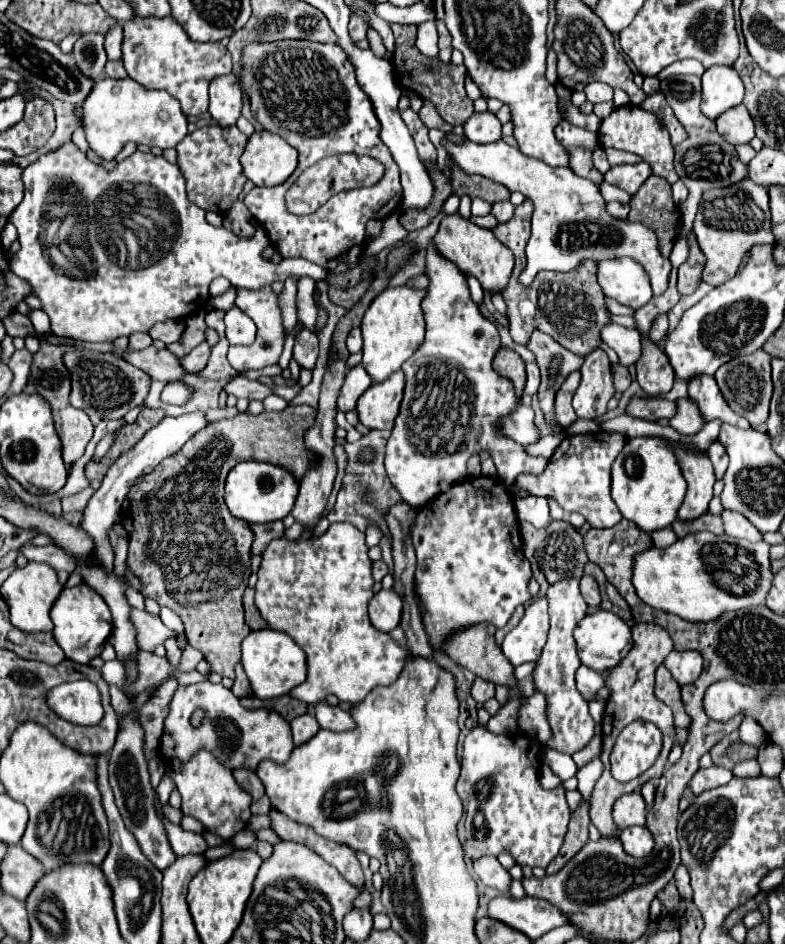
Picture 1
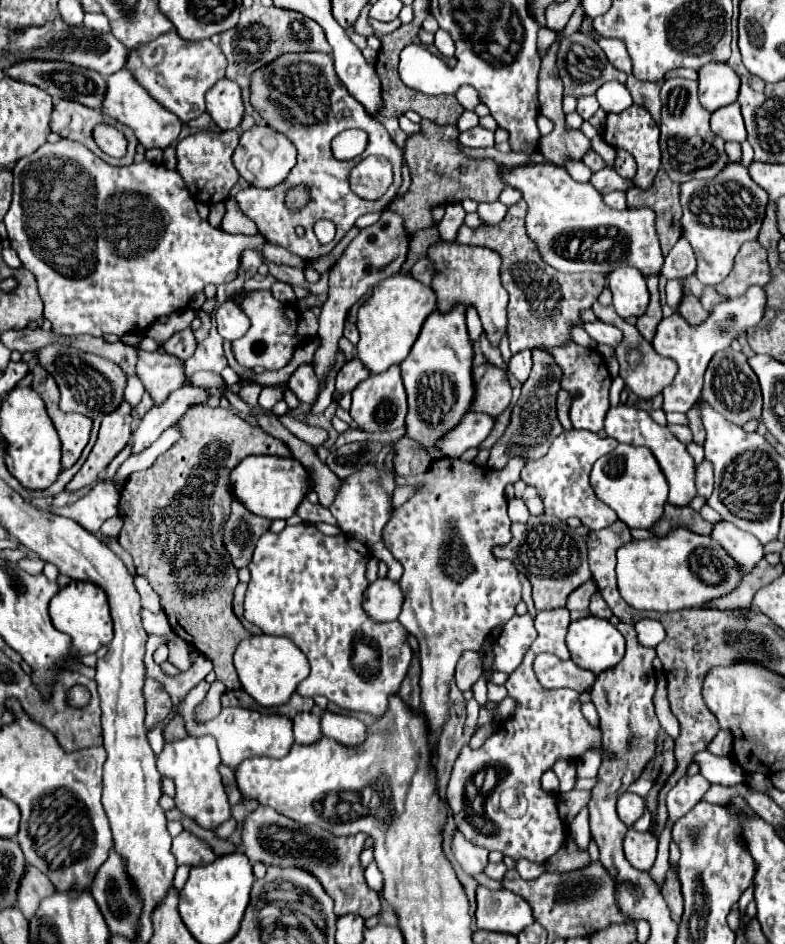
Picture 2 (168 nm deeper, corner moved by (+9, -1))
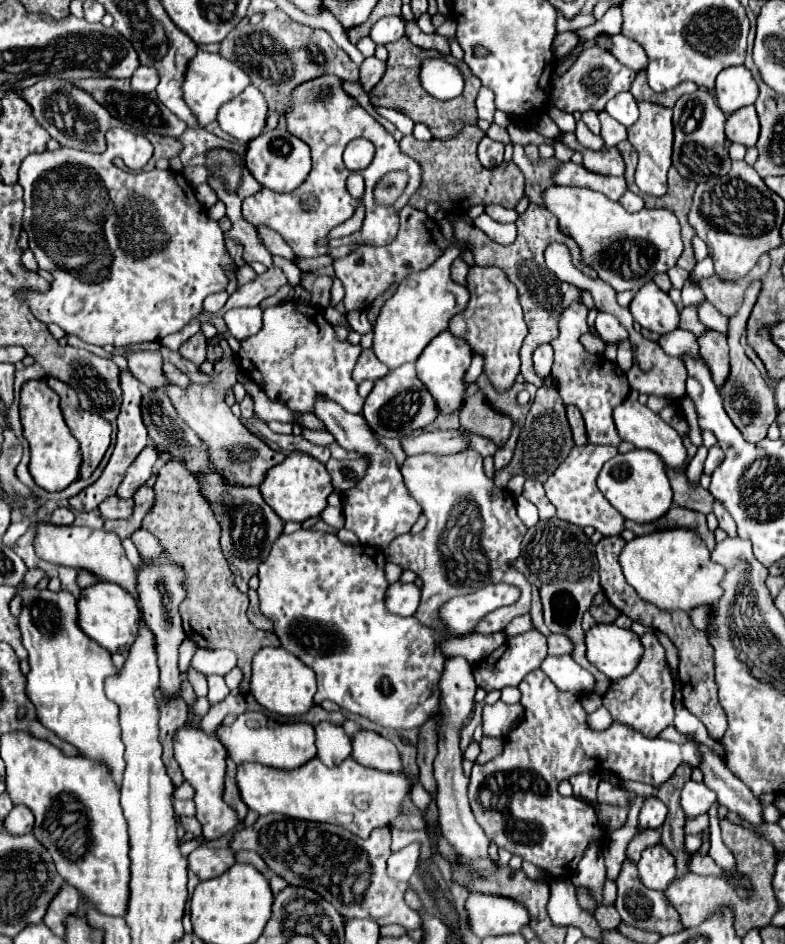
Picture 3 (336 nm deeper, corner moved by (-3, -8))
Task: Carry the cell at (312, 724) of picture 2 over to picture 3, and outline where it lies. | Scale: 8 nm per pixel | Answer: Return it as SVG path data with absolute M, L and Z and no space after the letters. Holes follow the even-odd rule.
M320 722L314 726L314 730L316 730L316 748L318 748L316 756L326 766L336 766L350 756L352 752L350 738L342 730L342 726L332 722Z

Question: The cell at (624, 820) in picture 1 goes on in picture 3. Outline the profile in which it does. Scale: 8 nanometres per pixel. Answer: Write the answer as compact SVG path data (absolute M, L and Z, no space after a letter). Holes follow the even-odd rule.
M650 796L640 810L640 828L660 828L666 820L666 814L668 808L664 808L656 796Z

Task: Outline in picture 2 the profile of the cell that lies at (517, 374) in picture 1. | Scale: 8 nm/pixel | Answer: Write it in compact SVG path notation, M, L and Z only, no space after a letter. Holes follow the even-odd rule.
M484 363L472 371L472 379L476 395L470 409L476 413L498 417L512 399L512 387L506 379L506 371Z

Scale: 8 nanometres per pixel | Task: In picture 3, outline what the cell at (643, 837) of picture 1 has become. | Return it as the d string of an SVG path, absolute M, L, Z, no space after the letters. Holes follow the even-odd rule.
M662 844L648 846L642 852L642 858L638 862L638 870L640 870L642 884L652 890L666 890L666 886L676 876L672 854Z

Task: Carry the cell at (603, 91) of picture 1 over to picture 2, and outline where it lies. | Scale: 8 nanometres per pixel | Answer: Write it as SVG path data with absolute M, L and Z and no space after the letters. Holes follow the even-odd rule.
M588 95L588 97L580 97L578 99L578 107L576 107L576 113L584 119L584 121L588 121L594 113L596 113L596 109L598 109L598 101L596 101L596 97L594 95Z

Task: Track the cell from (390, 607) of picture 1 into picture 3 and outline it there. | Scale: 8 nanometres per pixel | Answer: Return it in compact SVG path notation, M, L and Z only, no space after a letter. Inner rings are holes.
M394 582L386 590L386 608L396 616L412 616L420 604L420 590L414 584Z

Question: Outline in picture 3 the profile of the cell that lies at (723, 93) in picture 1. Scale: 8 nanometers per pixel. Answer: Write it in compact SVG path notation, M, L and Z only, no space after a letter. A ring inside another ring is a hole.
M730 66L716 78L716 100L722 112L732 114L742 106L754 104L758 98L758 86L750 70L744 66Z

